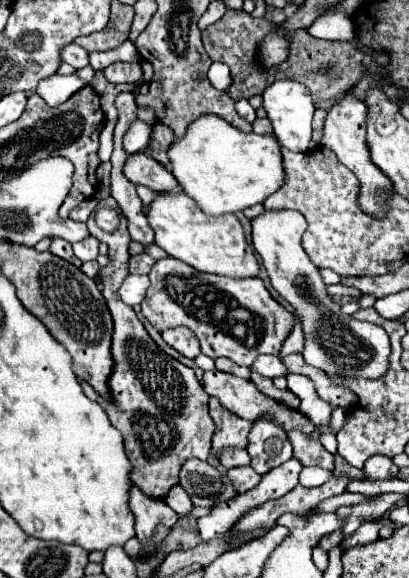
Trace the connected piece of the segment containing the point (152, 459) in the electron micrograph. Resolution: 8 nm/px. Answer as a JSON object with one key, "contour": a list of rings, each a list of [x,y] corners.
{"contour":[[[94,213],[88,219],[88,231],[102,243],[106,243],[110,263],[100,271],[102,275],[102,295],[108,303],[108,309],[114,319],[114,337],[112,337],[112,355],[114,355],[114,373],[110,375],[110,393],[114,403],[104,401],[88,383],[82,381],[82,389],[88,399],[100,403],[108,411],[112,425],[122,433],[124,447],[134,465],[132,481],[136,487],[152,499],[166,499],[168,491],[180,483],[178,475],[184,461],[196,457],[206,459],[210,453],[210,443],[214,435],[214,421],[208,415],[208,393],[194,375],[194,369],[182,365],[180,361],[168,357],[158,349],[150,339],[144,325],[136,317],[134,309],[126,305],[118,289],[128,275],[128,223],[120,213],[120,225],[114,233],[104,233],[96,221]]]}

